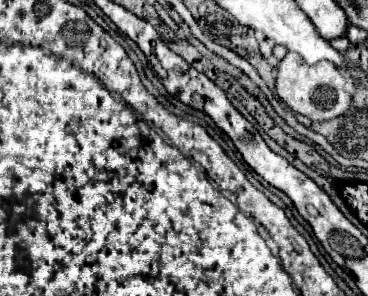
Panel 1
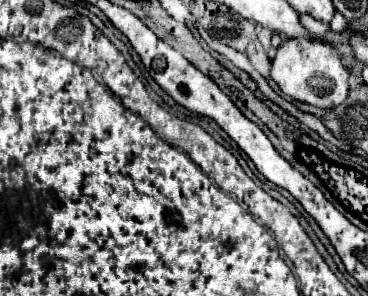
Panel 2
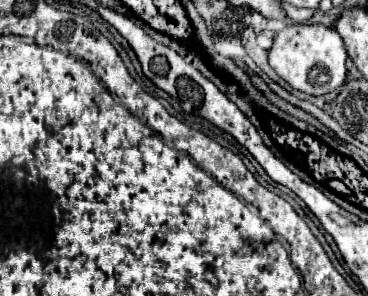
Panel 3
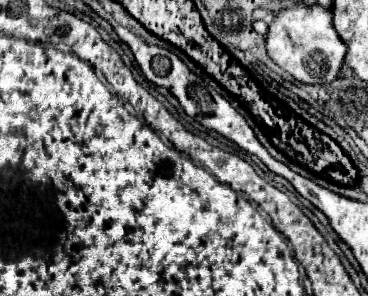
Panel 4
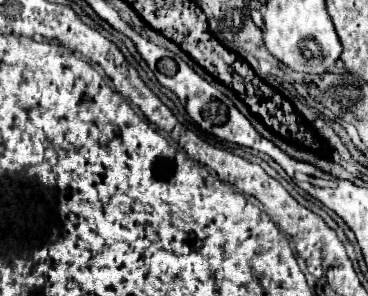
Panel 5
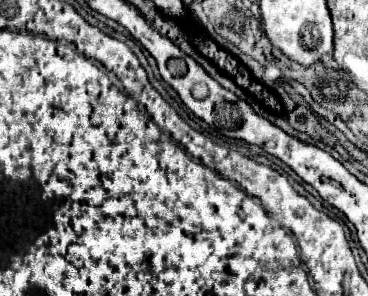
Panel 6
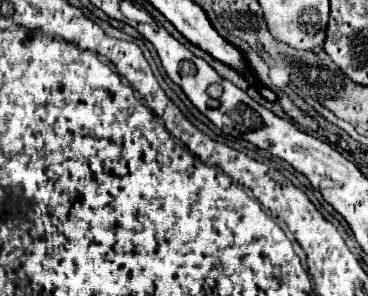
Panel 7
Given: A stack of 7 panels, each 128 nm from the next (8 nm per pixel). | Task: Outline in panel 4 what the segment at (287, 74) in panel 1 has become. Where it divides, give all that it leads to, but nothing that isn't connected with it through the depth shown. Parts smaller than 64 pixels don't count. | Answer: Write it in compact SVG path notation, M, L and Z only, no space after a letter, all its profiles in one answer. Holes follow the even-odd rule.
M298 2L274 14L274 20L266 34L266 50L268 56L298 82L318 86L330 84L338 76L346 54L346 46L332 26L330 8L318 2Z

